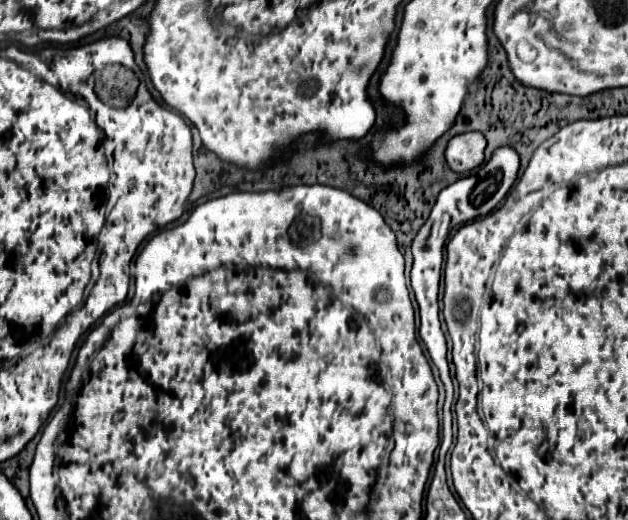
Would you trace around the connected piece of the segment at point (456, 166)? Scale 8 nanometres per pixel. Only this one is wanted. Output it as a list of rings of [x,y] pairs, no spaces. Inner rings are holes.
[[[467,132],[459,134],[449,140],[449,146],[445,150],[445,158],[455,172],[471,172],[473,168],[481,166],[485,162],[485,146],[487,140],[479,132]]]

